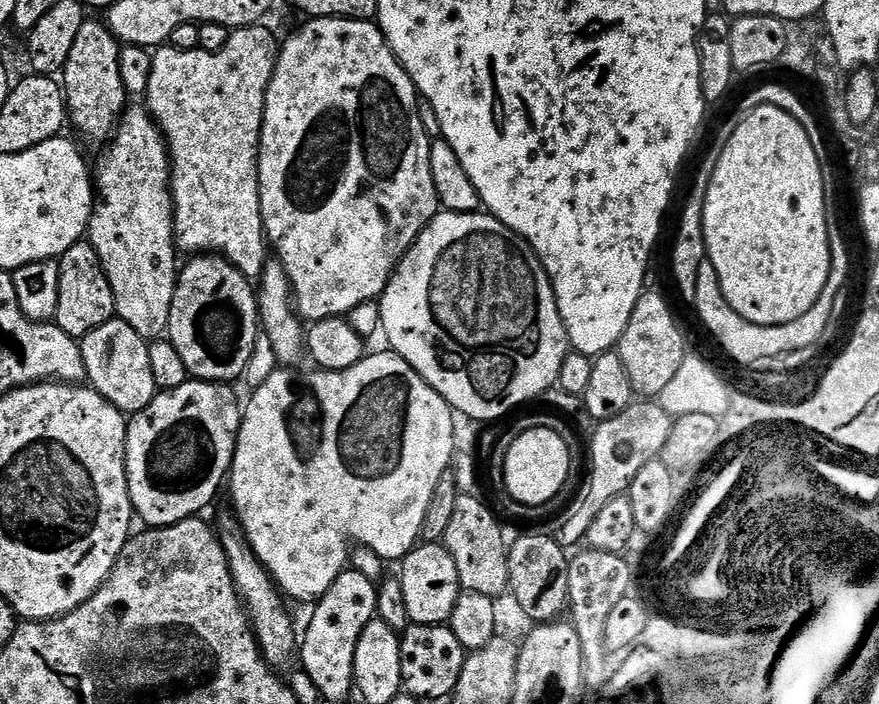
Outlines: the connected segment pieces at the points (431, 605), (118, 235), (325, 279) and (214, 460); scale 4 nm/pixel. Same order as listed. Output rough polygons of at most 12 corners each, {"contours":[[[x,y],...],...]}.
{"contours":[[[443,543],[403,557],[411,623],[448,624],[462,589]],[[129,107],[94,164],[86,240],[116,316],[167,333],[178,275],[168,146]],[[372,20],[279,45],[267,243],[305,321],[379,301],[441,211]],[[163,389],[127,426],[148,528],[193,519],[225,483],[241,401]]]}

